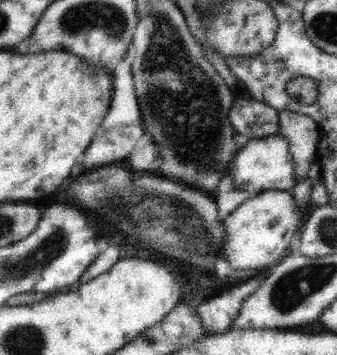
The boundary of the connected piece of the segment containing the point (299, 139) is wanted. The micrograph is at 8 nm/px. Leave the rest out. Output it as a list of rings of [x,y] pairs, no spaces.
[[[289,110],[278,112],[278,125],[278,134],[288,142],[296,181],[301,183],[308,177],[311,163],[316,161],[317,146],[321,141],[320,125],[309,116]]]

